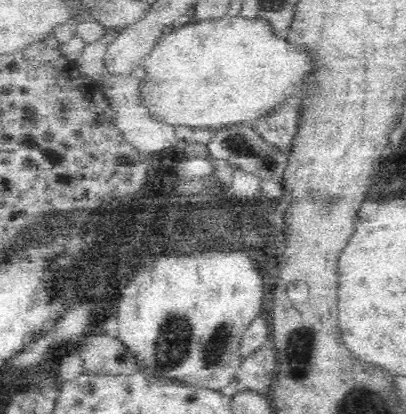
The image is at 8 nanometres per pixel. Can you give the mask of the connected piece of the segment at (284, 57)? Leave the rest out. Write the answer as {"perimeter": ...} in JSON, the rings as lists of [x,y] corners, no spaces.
{"perimeter":[[[224,16],[219,19],[188,22],[175,30],[166,30],[158,38],[152,51],[141,57],[138,67],[146,77],[141,80],[139,101],[157,121],[174,127],[212,128],[214,131],[240,121],[264,115],[282,97],[296,95],[301,89],[302,75],[308,73],[308,61],[296,53],[286,41],[276,38],[268,22],[262,19]]]}

